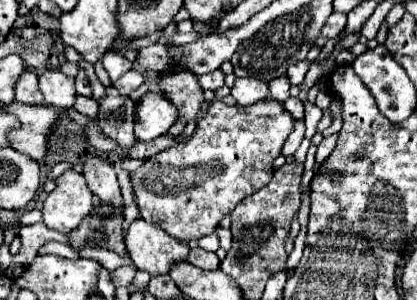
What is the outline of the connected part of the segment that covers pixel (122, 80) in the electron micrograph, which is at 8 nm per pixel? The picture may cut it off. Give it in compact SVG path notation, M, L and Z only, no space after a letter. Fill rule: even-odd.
M131 69L131 71L127 71L125 75L121 75L121 77L117 79L117 83L113 83L113 87L115 87L121 95L129 95L129 93L135 91L143 81L145 81L143 73L137 71L137 69Z

